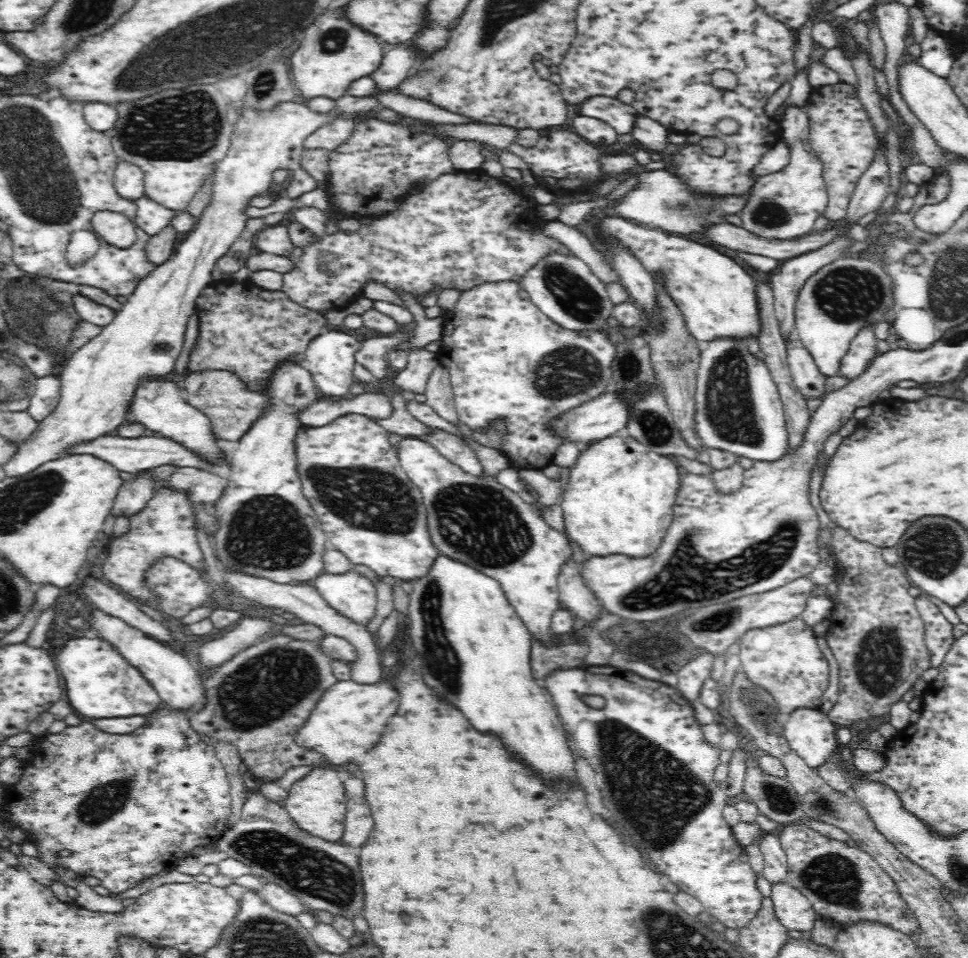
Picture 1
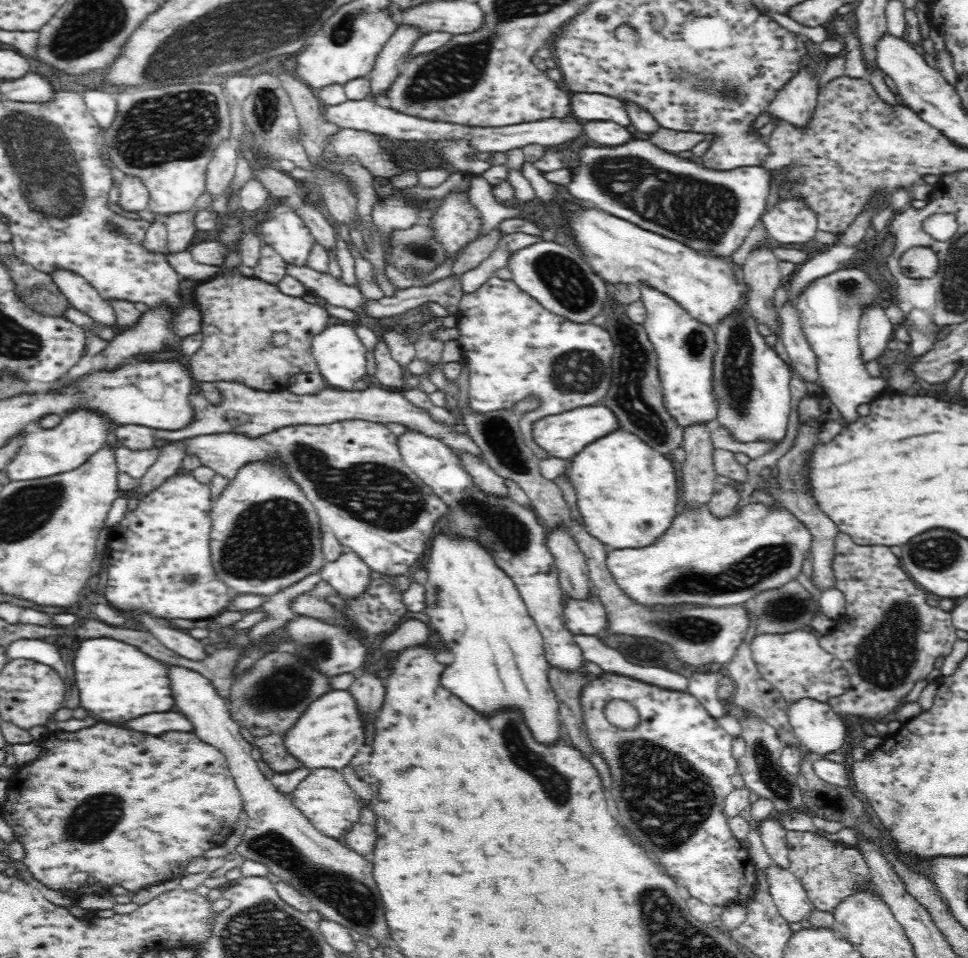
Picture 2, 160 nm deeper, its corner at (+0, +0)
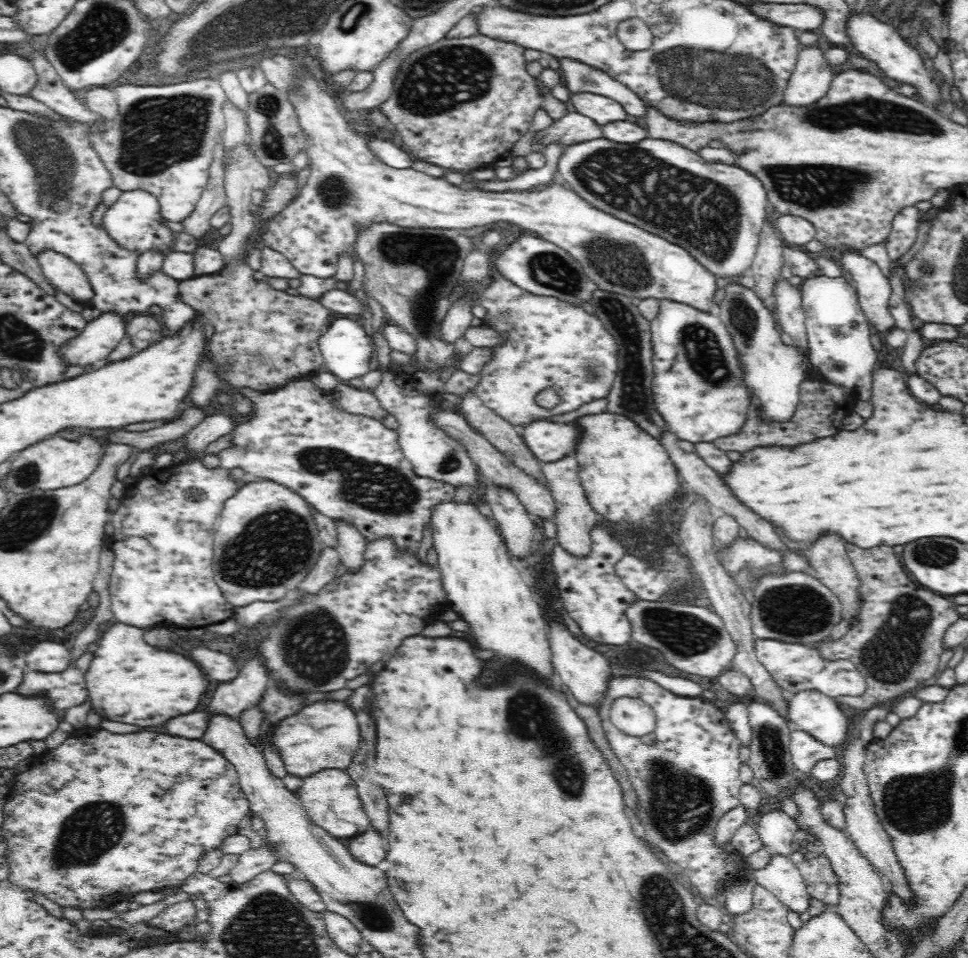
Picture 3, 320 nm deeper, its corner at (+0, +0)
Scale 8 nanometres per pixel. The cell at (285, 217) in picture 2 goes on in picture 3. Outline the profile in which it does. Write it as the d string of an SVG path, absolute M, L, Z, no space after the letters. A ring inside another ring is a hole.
M300 67L304 71L304 80L300 84L298 90L292 90L290 92L289 98L294 102L294 107L296 107L296 112L298 113L298 121L302 125L302 130L308 135L308 141L310 141L310 146L305 150L307 156L309 157L310 163L310 175L307 178L306 184L299 190L299 195L297 198L294 198L291 203L288 203L280 212L277 212L273 218L267 222L265 233L262 238L265 242L266 247L269 247L272 250L280 252L300 273L301 275L312 275L319 277L329 277L336 274L336 258L342 254L342 252L348 252L349 254L356 257L356 230L358 228L366 228L366 225L370 223L377 223L386 221L388 223L396 224L404 228L432 228L432 229L470 229L473 227L482 227L484 225L490 225L494 222L506 222L514 223L520 227L525 232L530 232L535 234L537 237L540 237L547 242L556 244L560 246L568 255L572 258L576 258L579 261L579 264L582 266L584 273L592 279L592 281L598 284L600 290L606 292L612 292L616 294L622 294L628 296L629 298L654 298L656 300L660 299L669 299L673 302L680 302L682 304L688 305L688 307L695 308L700 312L705 312L706 314L712 312L714 308L714 296L718 292L718 276L706 269L694 256L690 256L686 249L676 246L676 244L670 244L668 240L660 238L660 236L654 236L642 228L636 228L634 224L628 224L624 220L620 220L615 216L612 216L610 213L607 213L603 210L598 210L594 208L589 202L586 202L584 198L578 196L572 189L566 189L566 186L559 185L556 183L549 183L548 185L541 185L540 189L532 190L530 192L482 192L481 190L472 190L468 188L458 188L457 186L452 186L447 180L442 178L434 178L433 176L428 176L424 172L418 172L411 168L392 168L386 166L383 162L379 161L379 158L376 158L374 154L371 153L371 150L368 150L366 136L358 134L354 131L346 118L340 114L336 103L333 101L333 97L329 94L329 91L326 91L325 87L320 86L320 81L318 81L314 75L310 74L308 70Z

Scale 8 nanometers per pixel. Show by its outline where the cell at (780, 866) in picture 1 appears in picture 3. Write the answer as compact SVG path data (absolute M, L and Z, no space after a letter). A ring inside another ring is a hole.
M774 810L764 814L756 830L759 839L773 856L781 855L789 858L793 854L791 843L799 827L796 820L784 811Z

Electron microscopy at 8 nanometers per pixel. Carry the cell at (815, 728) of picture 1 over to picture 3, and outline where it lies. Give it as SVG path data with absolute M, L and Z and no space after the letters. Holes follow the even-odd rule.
M816 690L789 695L789 720L795 728L828 747L839 747L848 738L848 720L834 698Z

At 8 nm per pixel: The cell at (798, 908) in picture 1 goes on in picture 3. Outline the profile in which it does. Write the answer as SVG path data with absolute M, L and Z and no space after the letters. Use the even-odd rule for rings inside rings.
M774 855L764 868L753 869L751 875L790 912L802 914L810 908L811 896L802 875L790 858Z

